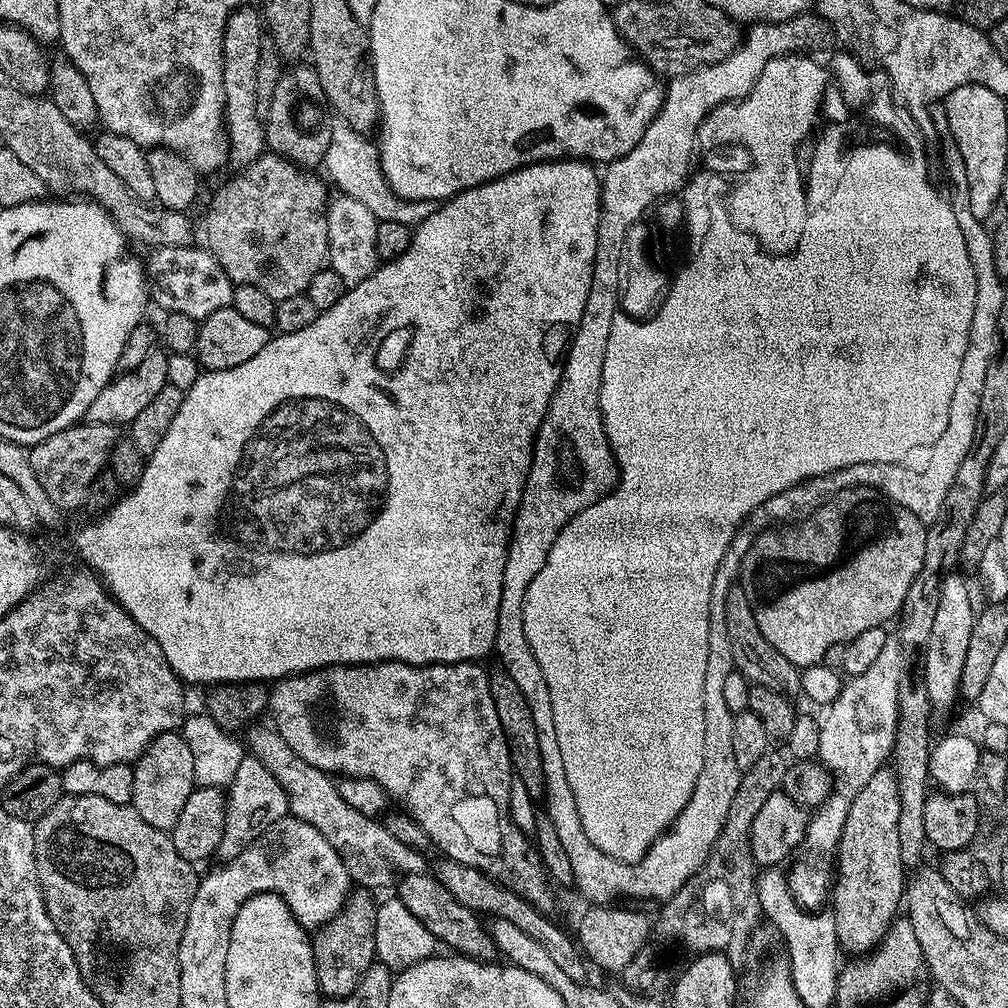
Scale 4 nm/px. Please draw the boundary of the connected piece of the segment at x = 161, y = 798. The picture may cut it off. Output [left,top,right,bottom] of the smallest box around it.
[131,731,198,832]

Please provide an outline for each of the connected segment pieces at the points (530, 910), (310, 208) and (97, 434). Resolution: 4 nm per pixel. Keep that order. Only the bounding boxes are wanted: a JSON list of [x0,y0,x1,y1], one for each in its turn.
[[434,858,589,982],[204,154,328,301],[31,422,118,510]]

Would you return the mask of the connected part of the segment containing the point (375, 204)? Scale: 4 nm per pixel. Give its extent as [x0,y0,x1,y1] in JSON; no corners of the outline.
[322,123,435,227]

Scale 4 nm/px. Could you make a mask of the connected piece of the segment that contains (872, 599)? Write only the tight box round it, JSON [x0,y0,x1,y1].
[738,487,928,670]

